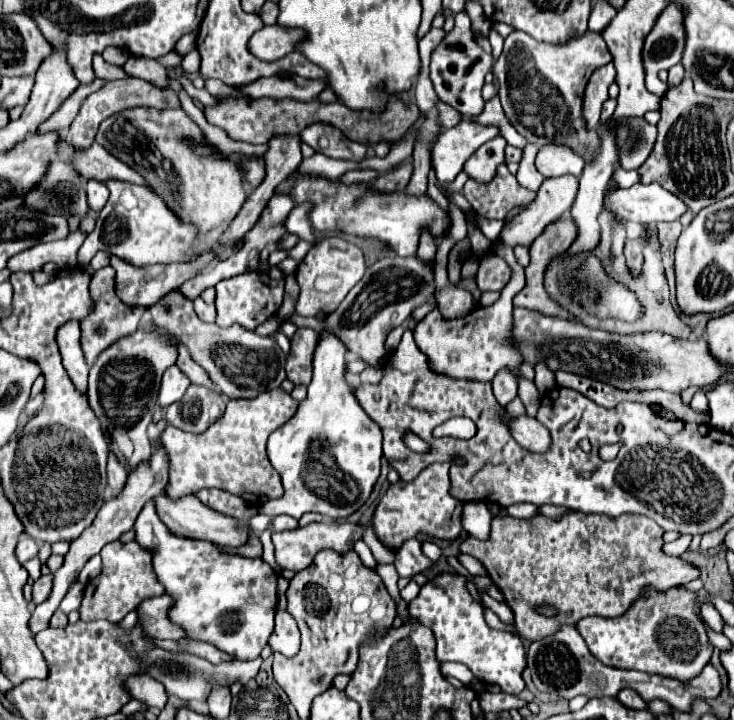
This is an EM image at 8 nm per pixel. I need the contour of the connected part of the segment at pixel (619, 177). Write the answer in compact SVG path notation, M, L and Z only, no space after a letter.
M617 167L615 175L611 177L611 181L615 181L618 187L631 187L633 183L639 181L639 173L637 171L627 171L623 167Z

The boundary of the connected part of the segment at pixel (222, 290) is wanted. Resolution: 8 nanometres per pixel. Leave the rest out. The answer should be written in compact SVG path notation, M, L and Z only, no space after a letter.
M247 271L245 275L223 279L221 283L217 283L215 289L217 289L215 323L219 327L229 327L233 323L239 323L245 329L255 329L259 323L263 323L265 319L275 315L283 301L283 281L273 281L263 271Z

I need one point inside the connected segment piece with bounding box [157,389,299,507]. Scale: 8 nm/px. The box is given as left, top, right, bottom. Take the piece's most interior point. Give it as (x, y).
(231, 455)

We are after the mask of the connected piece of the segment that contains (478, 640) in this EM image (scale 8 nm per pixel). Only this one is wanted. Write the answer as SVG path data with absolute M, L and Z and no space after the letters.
M437 573L431 581L421 585L419 595L409 603L411 619L429 627L437 641L437 659L467 665L477 679L487 685L499 685L503 693L519 695L525 687L521 677L525 669L525 649L519 635L487 627L483 619L483 605L477 603L469 589L467 579L459 573Z

